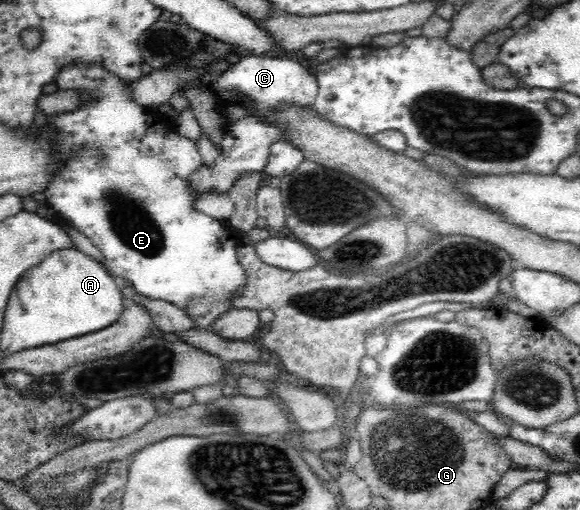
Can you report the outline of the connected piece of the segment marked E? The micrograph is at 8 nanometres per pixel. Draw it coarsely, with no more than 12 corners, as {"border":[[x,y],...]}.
{"border":[[96,63],[52,81],[46,211],[199,329],[247,283],[196,144]]}

